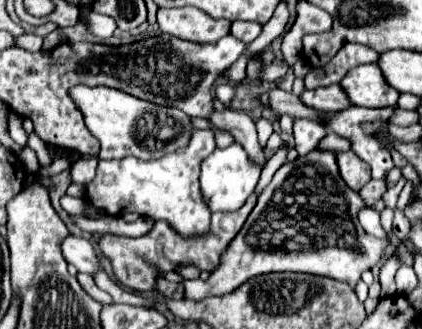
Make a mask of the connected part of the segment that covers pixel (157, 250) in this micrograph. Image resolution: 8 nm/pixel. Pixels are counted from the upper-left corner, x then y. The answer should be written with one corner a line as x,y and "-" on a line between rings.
253,194
243,204
243,208
239,208
237,212
215,212
213,218
211,218
211,230
209,230
207,236
181,238
173,232
173,228
167,222
155,222
153,230
149,234
141,236
141,238
105,234
99,240
99,250
111,262
113,274
115,274
119,284
123,284
123,286
127,286
129,290
135,290
135,292
149,292
149,290
157,288
157,280
163,274
177,270
179,264
197,266
199,270
213,272
213,268
217,268
217,264
221,262
221,252
225,252
225,248
229,248
233,236
237,236
237,232
245,224
255,202
257,202
257,196

